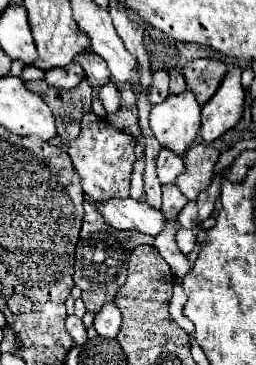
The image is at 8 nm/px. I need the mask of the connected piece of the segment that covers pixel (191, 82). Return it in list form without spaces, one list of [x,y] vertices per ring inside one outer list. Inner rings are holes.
[[[194,59],[182,69],[186,85],[200,105],[204,105],[216,93],[226,73],[226,63],[214,59]]]

